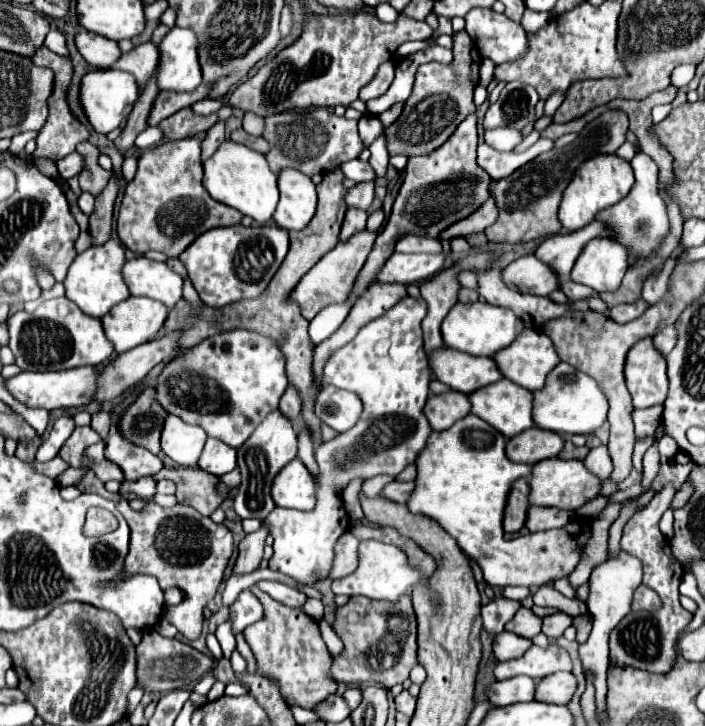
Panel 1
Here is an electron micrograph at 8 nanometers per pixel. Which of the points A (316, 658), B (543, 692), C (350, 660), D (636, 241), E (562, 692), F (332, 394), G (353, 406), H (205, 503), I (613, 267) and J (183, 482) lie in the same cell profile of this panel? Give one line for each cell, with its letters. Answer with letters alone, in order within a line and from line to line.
A
B E
C
D
F G
H J
I

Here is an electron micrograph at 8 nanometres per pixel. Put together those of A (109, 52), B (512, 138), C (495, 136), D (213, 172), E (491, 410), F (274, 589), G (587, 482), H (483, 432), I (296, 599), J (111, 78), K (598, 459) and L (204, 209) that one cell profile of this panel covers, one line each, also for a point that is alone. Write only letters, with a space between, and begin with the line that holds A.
A
B C
D
E
F I
G
H
J
K
L

